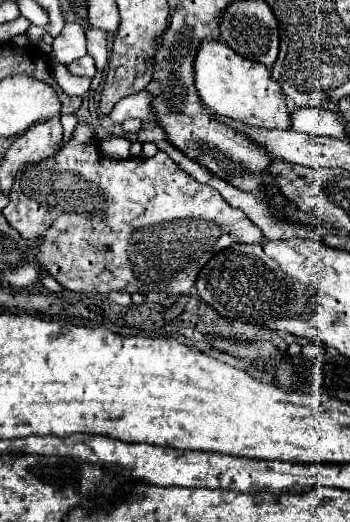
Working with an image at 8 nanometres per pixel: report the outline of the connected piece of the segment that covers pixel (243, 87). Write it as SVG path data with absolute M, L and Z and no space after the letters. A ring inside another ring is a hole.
M205 39L193 61L195 87L199 99L217 111L219 115L227 115L233 119L241 119L247 125L265 127L265 129L289 129L289 111L285 99L279 93L277 83L273 83L269 69L257 61L249 61L237 55L223 41Z

